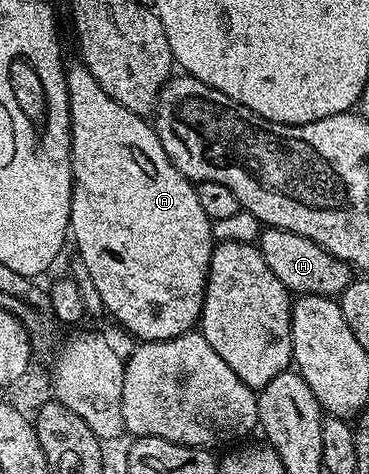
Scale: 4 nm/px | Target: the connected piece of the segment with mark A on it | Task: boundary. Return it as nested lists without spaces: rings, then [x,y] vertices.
[[[81,61],[66,67],[66,84],[70,98],[70,164],[72,165],[72,205],[70,206],[69,234],[78,242],[76,252],[84,257],[84,265],[92,273],[92,285],[100,293],[100,301],[105,314],[111,315],[126,331],[135,335],[135,340],[155,343],[161,339],[171,339],[191,330],[202,318],[202,306],[206,296],[206,275],[210,272],[210,258],[216,246],[212,221],[200,206],[196,198],[196,186],[172,165],[168,153],[164,153],[164,145],[154,132],[153,126],[143,116],[132,113],[120,105],[120,101],[112,101],[104,89],[94,82],[92,73]]]

